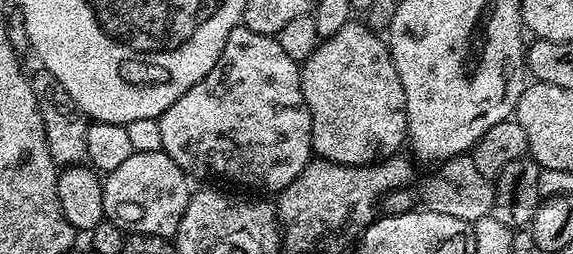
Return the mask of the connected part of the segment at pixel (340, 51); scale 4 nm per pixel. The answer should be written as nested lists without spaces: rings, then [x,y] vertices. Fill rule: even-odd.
[[[351,18],[344,26],[340,26],[340,30],[336,30],[336,34],[325,37],[319,43],[318,49],[309,56],[301,65],[300,71],[302,74],[302,93],[304,94],[304,102],[308,102],[308,110],[312,118],[312,138],[310,146],[315,157],[331,160],[337,164],[373,164],[379,160],[386,159],[387,156],[393,156],[399,151],[398,148],[407,139],[408,133],[406,130],[406,99],[404,98],[404,86],[400,82],[400,74],[396,74],[396,66],[390,57],[390,49],[387,41],[382,40],[377,31],[371,28],[365,22],[359,22],[357,19]]]

